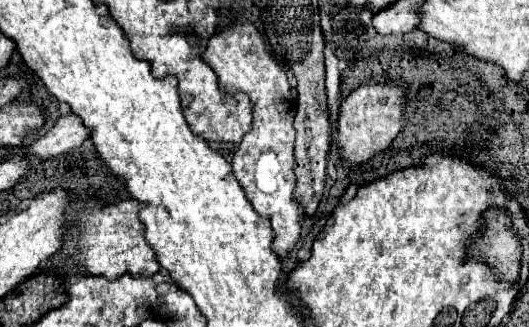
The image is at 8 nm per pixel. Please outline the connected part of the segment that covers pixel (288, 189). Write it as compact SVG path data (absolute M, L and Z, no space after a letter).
M237 20L233 26L223 28L215 34L207 46L205 60L211 64L213 72L219 78L219 86L227 88L229 94L241 92L247 94L253 104L253 126L243 136L237 152L233 156L233 172L247 192L255 210L263 212L271 220L273 228L273 250L279 258L285 258L287 252L297 244L301 224L299 224L299 204L293 198L295 192L295 108L285 104L291 94L285 70L275 60L265 38L259 30L247 22Z

